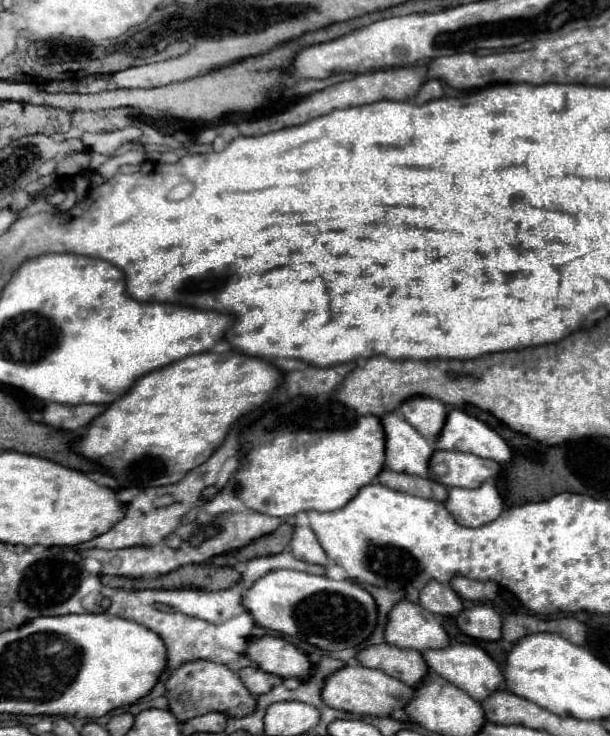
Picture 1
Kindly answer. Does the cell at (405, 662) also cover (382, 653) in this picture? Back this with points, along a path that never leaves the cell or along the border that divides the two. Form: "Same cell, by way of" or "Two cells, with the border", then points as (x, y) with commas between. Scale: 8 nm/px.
Same cell, by way of (394, 654)

